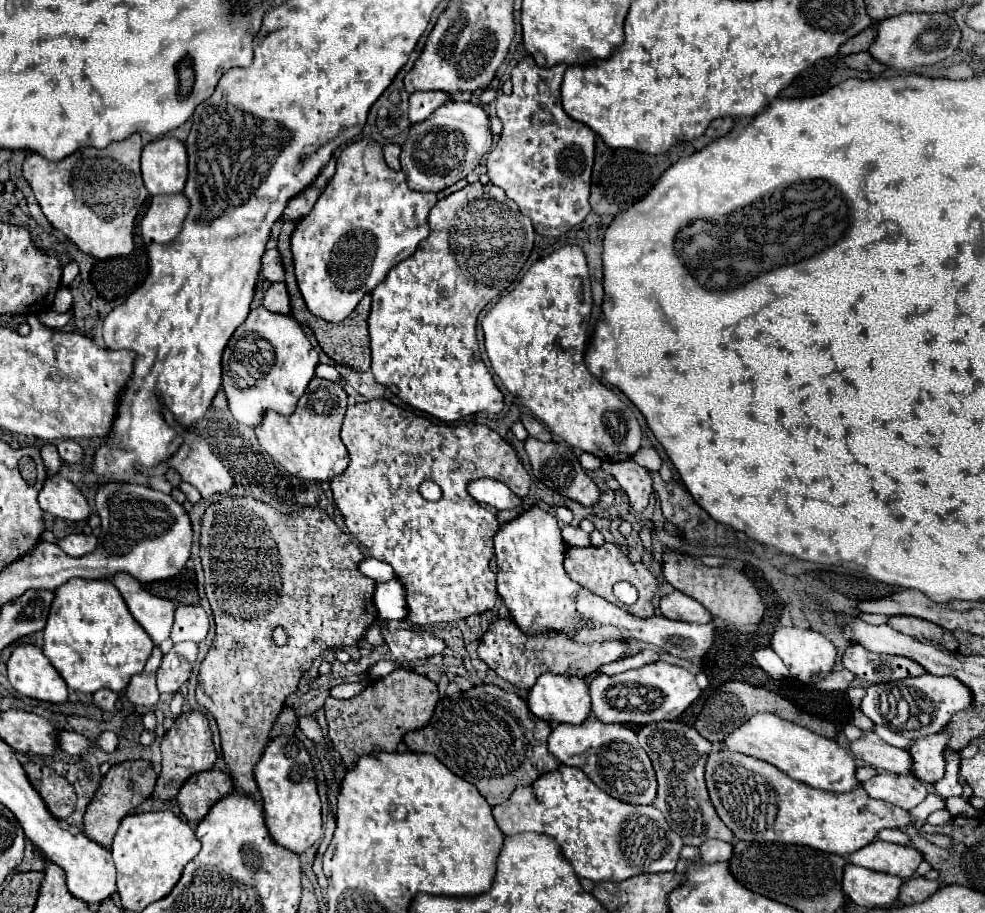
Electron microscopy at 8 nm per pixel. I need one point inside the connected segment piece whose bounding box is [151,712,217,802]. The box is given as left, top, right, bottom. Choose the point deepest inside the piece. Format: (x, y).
(187, 750)

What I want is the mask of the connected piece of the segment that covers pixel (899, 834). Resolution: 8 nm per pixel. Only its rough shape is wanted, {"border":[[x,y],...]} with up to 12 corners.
{"border":[[881,830],[879,840],[911,846],[903,830]]}

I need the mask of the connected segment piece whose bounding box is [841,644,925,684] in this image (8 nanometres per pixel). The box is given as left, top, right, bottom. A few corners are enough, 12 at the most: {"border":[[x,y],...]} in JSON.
{"border":[[859,644],[843,666],[867,682],[891,682],[925,674],[909,658],[875,654]]}

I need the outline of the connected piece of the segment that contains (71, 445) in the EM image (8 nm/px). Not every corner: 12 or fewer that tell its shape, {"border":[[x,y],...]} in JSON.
{"border":[[73,440],[57,444],[59,456],[69,464],[81,462],[83,448]]}

